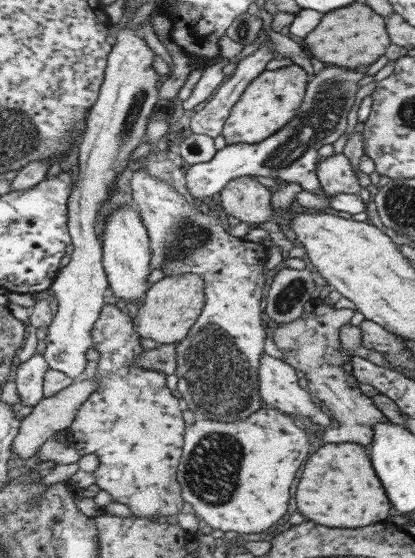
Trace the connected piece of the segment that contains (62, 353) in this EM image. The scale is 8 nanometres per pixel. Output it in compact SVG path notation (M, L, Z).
M120 29L115 35L115 42L112 51L109 53L109 64L105 72L105 80L101 88L101 94L95 107L91 109L91 115L87 119L87 129L82 134L82 141L78 145L78 182L73 188L71 199L69 199L69 228L73 237L74 253L71 254L71 261L59 271L55 283L51 289L55 292L54 315L52 322L47 328L45 337L45 351L43 356L48 360L52 369L66 373L68 377L77 379L84 373L88 361L86 353L92 349L93 331L97 321L101 318L106 305L106 291L110 282L105 267L102 267L102 241L96 237L96 221L100 219L102 203L108 201L110 191L114 189L114 181L120 173L131 168L130 153L145 141L145 135L149 127L149 119L155 113L156 105L159 103L160 75L154 69L156 53L150 49L148 41L144 37L138 37L134 29Z

